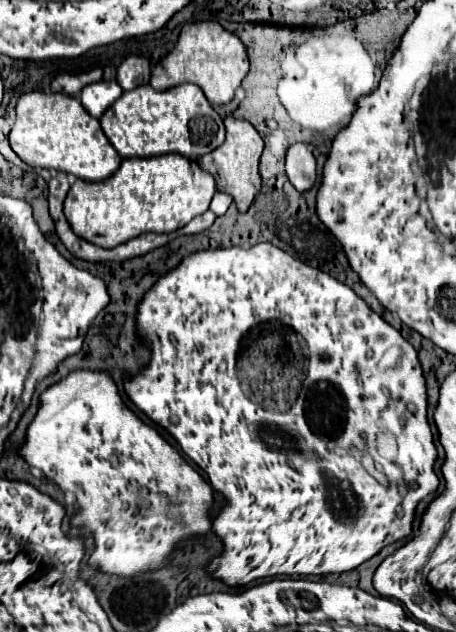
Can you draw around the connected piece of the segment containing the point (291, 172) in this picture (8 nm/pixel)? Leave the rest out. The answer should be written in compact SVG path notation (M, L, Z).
M302 142L292 144L286 152L286 174L298 192L308 192L316 182L316 160Z

